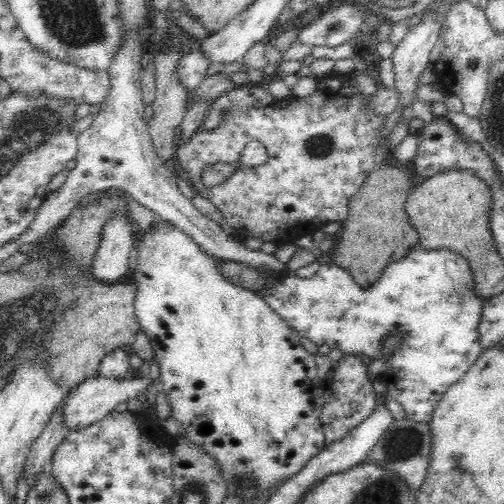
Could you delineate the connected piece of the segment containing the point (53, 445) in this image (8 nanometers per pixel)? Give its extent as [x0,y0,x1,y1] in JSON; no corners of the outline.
[23,392,68,484]

